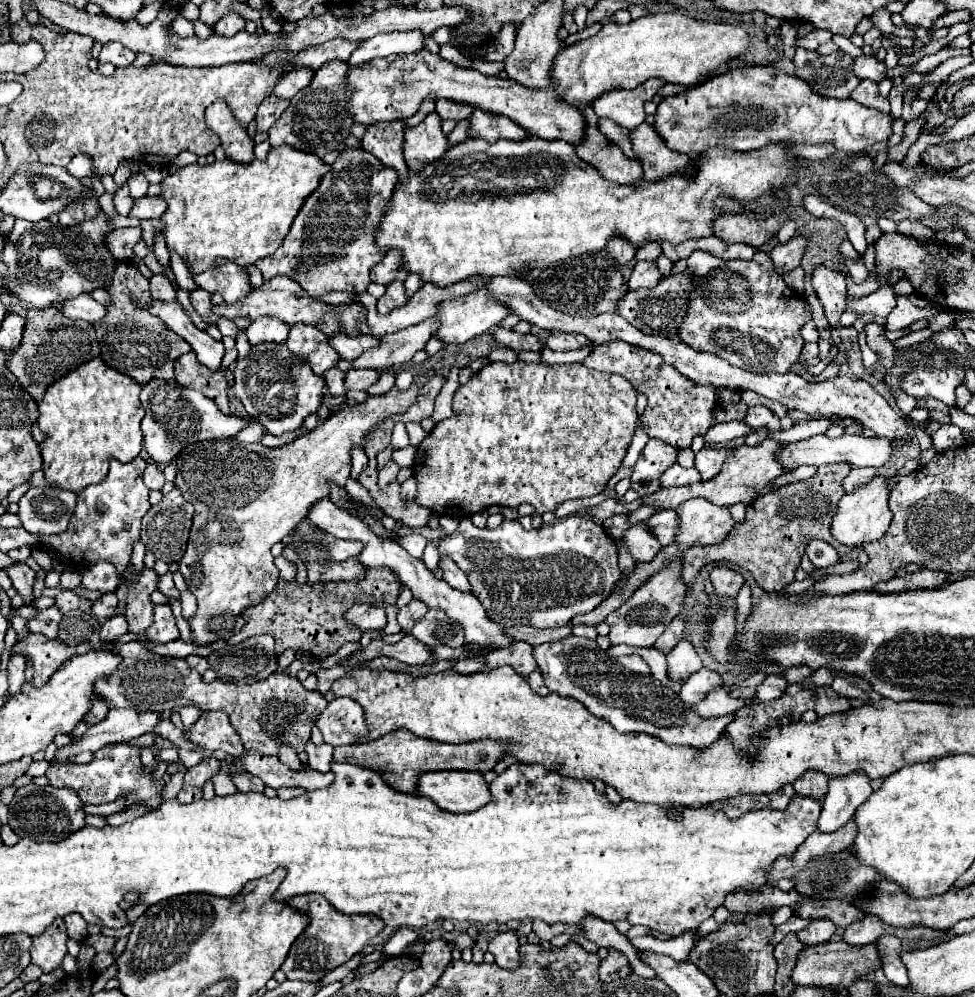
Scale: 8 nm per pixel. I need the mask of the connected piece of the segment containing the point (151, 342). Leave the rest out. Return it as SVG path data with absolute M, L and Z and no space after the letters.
M121 261L117 265L117 271L113 273L113 281L107 287L107 293L113 297L113 305L107 307L107 315L101 321L97 321L97 325L93 327L97 331L97 339L101 345L101 357L109 367L145 385L153 379L153 371L161 367L161 363L175 361L183 353L191 351L189 343L179 335L175 335L161 319L151 315L147 307L133 305L131 299L147 301L151 299L151 293L147 279L129 261Z

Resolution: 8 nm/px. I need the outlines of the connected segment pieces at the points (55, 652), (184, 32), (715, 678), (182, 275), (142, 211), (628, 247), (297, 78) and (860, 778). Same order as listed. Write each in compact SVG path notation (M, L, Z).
M29 633L25 641L19 641L13 647L13 653L21 653L21 655L29 655L33 659L33 685L41 687L45 685L53 671L57 671L57 667L61 667L65 661L73 659L75 655L93 651L95 647L91 643L81 643L77 647L65 645L59 639L47 639L45 635L37 635L37 633Z
M181 15L171 23L171 27L173 27L173 31L179 35L179 37L191 37L195 31L193 31L193 23L191 21L187 21L187 19L183 19Z
M701 667L699 671L695 671L683 685L681 689L681 701L697 705L701 703L701 699L705 699L705 695L717 687L725 687L721 675L717 671L711 671L707 667Z
M169 251L169 265L171 265L171 269L173 269L173 273L175 273L175 281L177 281L177 285L179 285L181 289L185 289L185 291L189 291L189 293L197 289L195 283L193 283L191 271L183 267L181 259L177 259L177 255L173 255L173 251Z
M141 197L131 209L131 217L137 219L155 219L167 211L167 203L161 197Z
M609 239L609 243L605 247L607 247L609 255L613 259L617 259L619 263L629 263L637 253L633 243L629 243L627 239Z
M299 67L299 69L287 73L285 77L281 77L281 81L279 81L277 87L273 89L273 93L275 93L277 97L281 97L281 99L291 99L293 95L297 95L297 91L305 89L305 87L311 83L313 75L315 75L313 69L309 69L309 67Z
M861 771L853 775L833 777L823 801L823 811L819 817L819 831L835 831L843 827L855 813L855 809L869 799L873 789L869 787L869 777Z

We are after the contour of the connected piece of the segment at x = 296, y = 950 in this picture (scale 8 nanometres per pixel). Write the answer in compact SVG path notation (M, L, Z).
M297 895L289 901L291 907L303 911L309 915L311 923L309 927L299 935L295 941L295 947L291 947L281 971L287 975L287 979L299 979L299 981L319 981L327 971L347 963L353 955L357 955L369 941L375 937L385 923L377 919L375 915L345 915L339 913L323 895Z

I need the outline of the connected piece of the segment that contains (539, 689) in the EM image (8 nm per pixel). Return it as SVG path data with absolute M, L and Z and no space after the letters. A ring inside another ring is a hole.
M535 669L527 675L527 683L531 685L531 689L537 693L537 695L549 695L545 683L543 683L543 675L541 675L541 669Z

